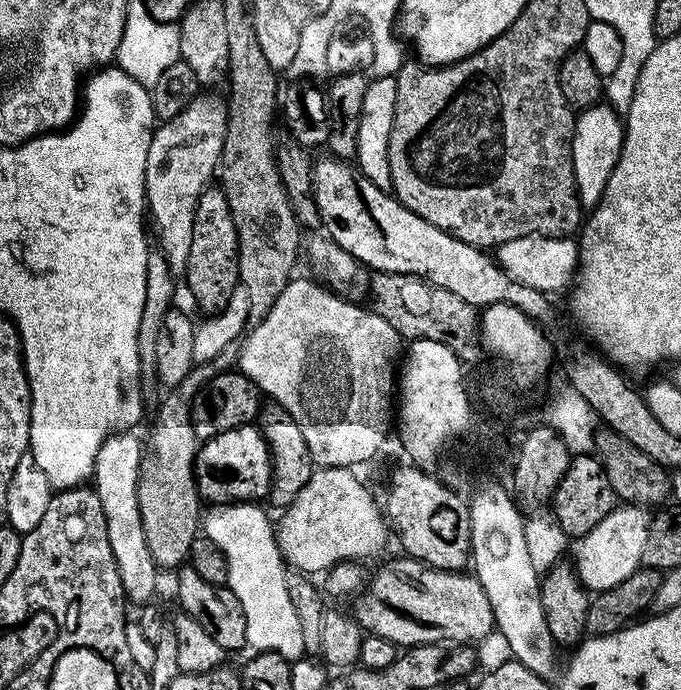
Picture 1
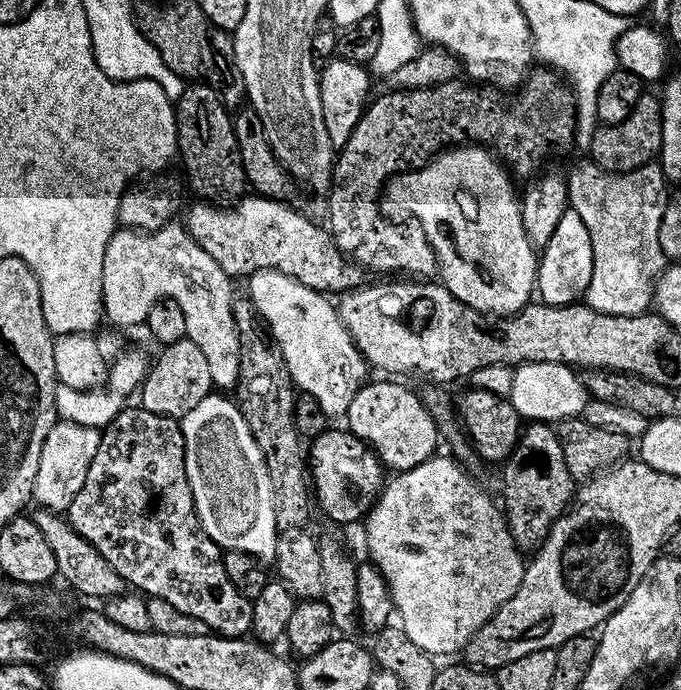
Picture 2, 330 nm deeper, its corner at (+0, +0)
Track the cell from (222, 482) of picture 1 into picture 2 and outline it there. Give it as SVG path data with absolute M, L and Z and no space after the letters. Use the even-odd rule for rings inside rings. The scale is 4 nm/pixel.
M335 426L311 437L310 444L312 449L307 449L306 464L310 469L310 488L315 503L317 500L321 510L336 524L363 521L386 483L386 472L376 453L352 432L339 432Z

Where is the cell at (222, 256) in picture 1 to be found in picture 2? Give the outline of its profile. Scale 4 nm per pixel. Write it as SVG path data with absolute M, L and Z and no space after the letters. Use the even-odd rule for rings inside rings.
M203 82L189 83L182 98L174 101L174 107L178 160L184 163L187 187L191 191L193 188L204 202L223 205L239 200L245 195L248 179L238 150L238 138L234 134L233 113L220 100L220 95Z

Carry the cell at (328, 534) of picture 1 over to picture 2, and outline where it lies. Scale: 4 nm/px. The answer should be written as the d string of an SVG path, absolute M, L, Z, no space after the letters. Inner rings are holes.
M437 454L409 472L395 473L362 521L364 540L368 543L367 559L387 585L406 638L433 658L463 650L469 638L516 593L526 567L497 501L495 504L448 456Z

